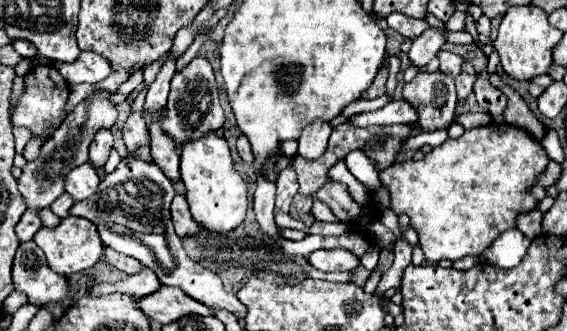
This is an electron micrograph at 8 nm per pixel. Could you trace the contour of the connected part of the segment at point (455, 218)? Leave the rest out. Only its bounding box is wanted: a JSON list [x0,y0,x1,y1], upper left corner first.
[381,124,549,262]

